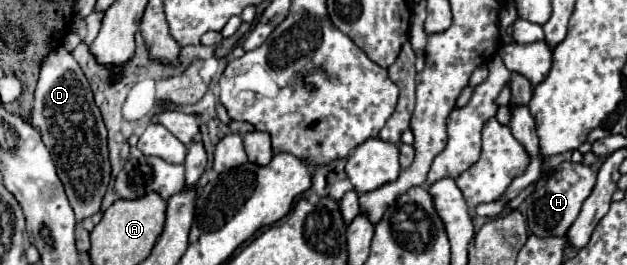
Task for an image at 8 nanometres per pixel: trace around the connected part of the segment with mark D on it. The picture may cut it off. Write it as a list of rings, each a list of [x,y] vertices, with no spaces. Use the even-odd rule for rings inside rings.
[[[63,46],[51,52],[41,64],[39,82],[35,88],[35,106],[29,116],[29,124],[41,132],[41,140],[53,156],[59,180],[65,186],[77,222],[99,212],[111,178],[107,128],[93,102],[93,94],[83,70]]]

